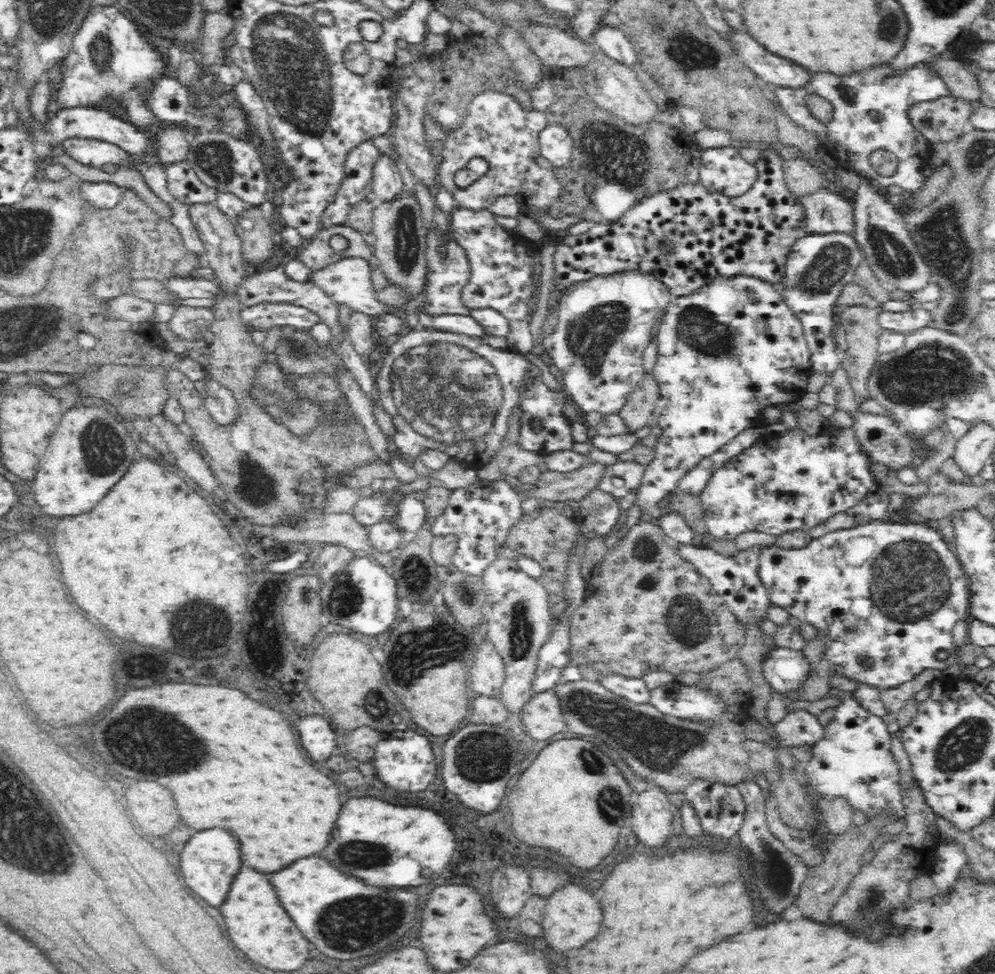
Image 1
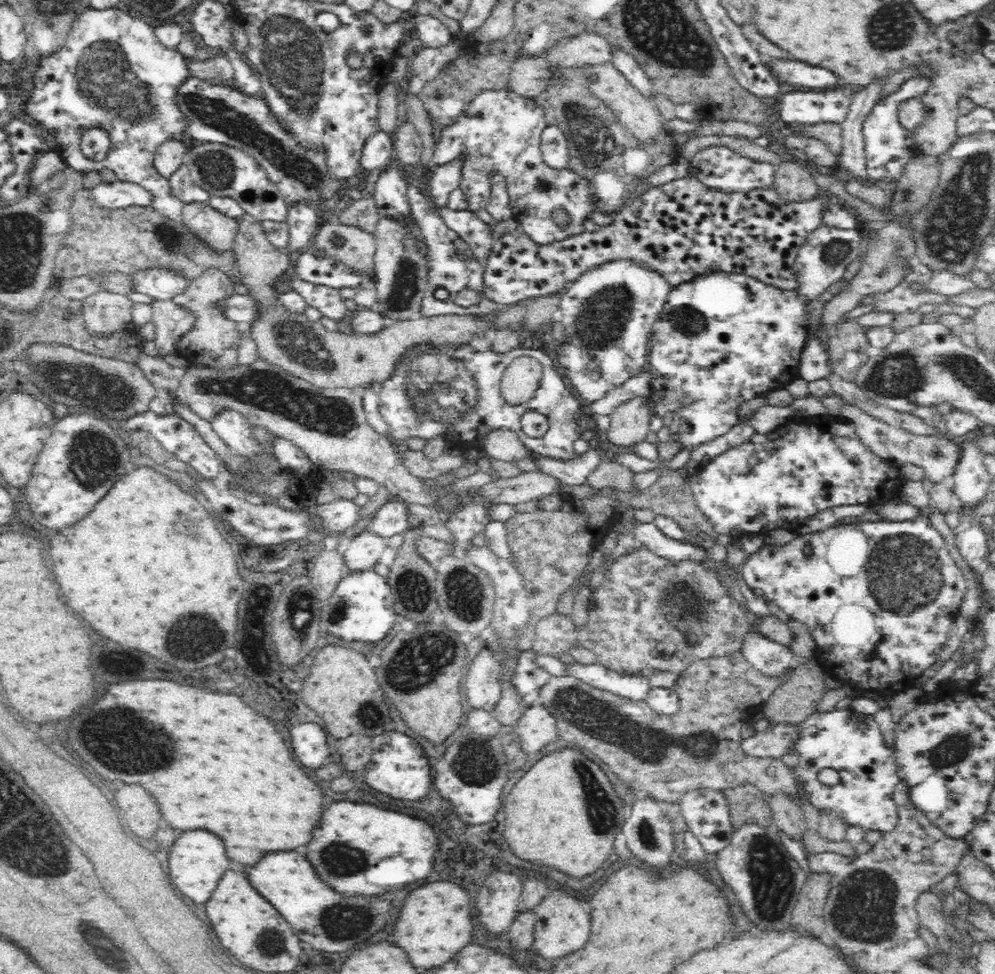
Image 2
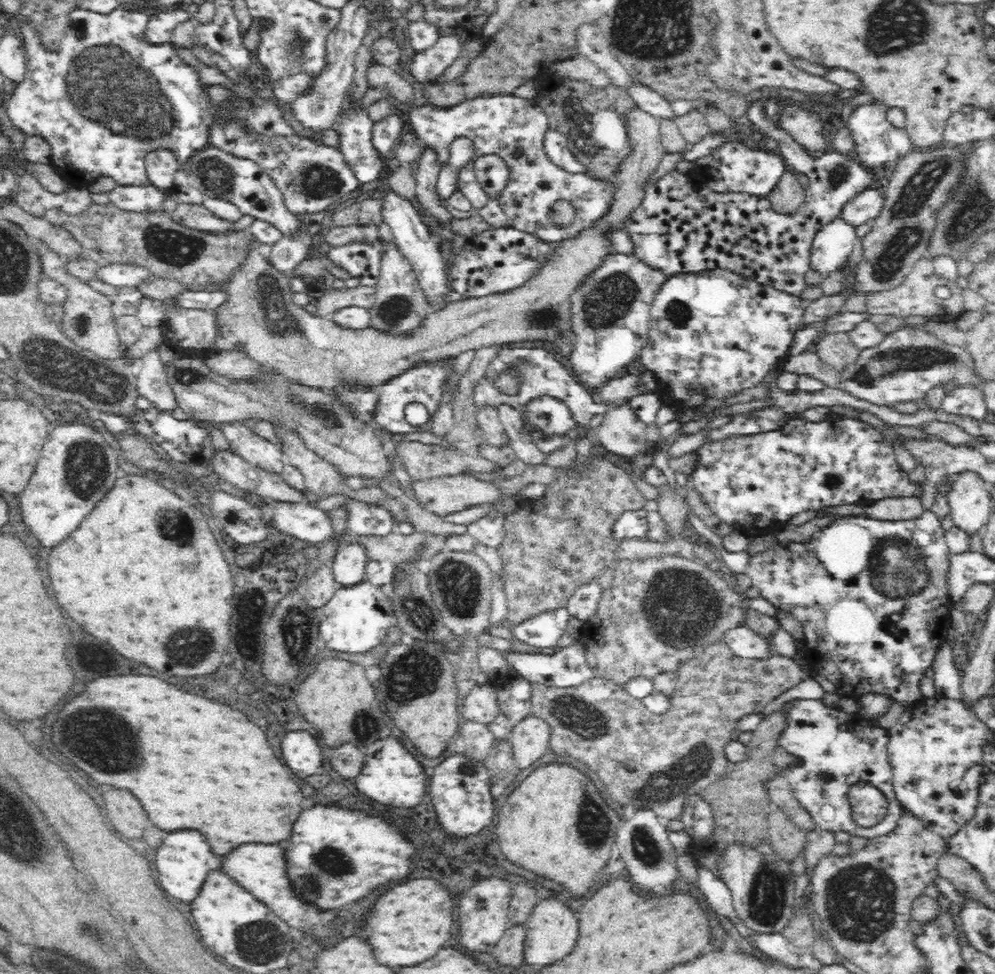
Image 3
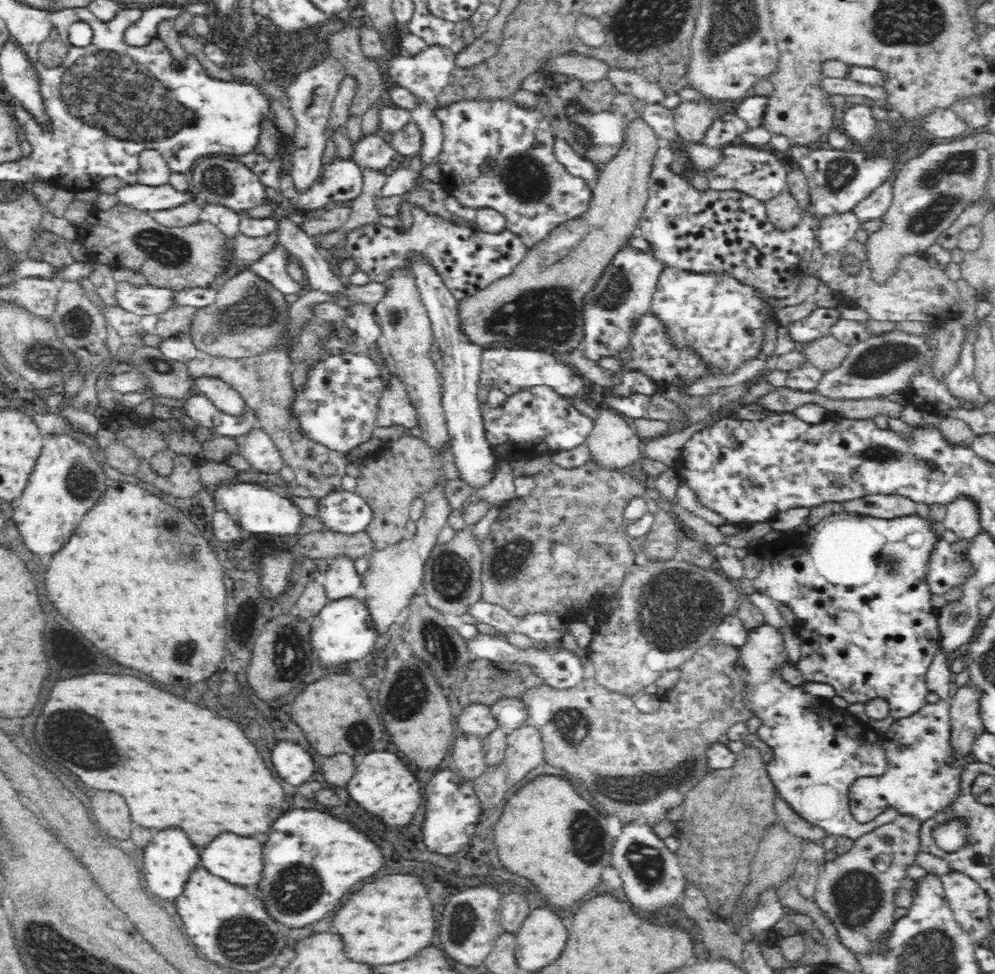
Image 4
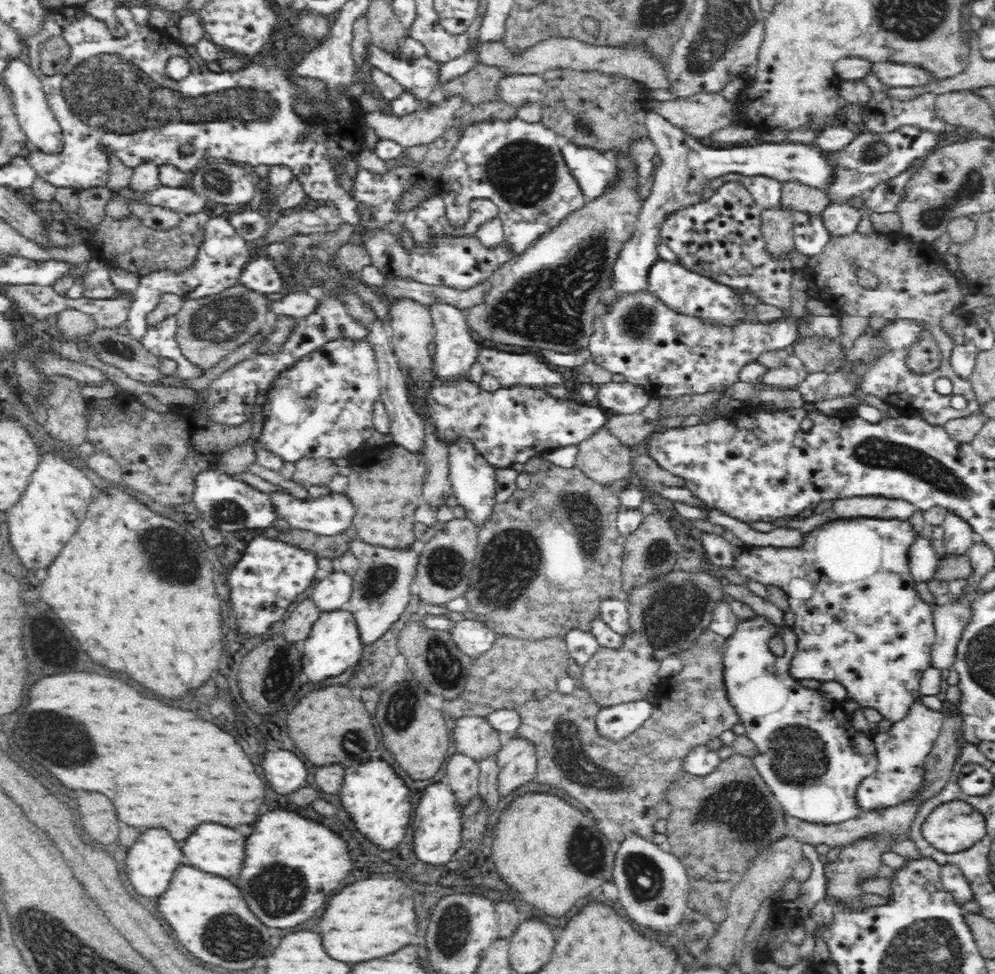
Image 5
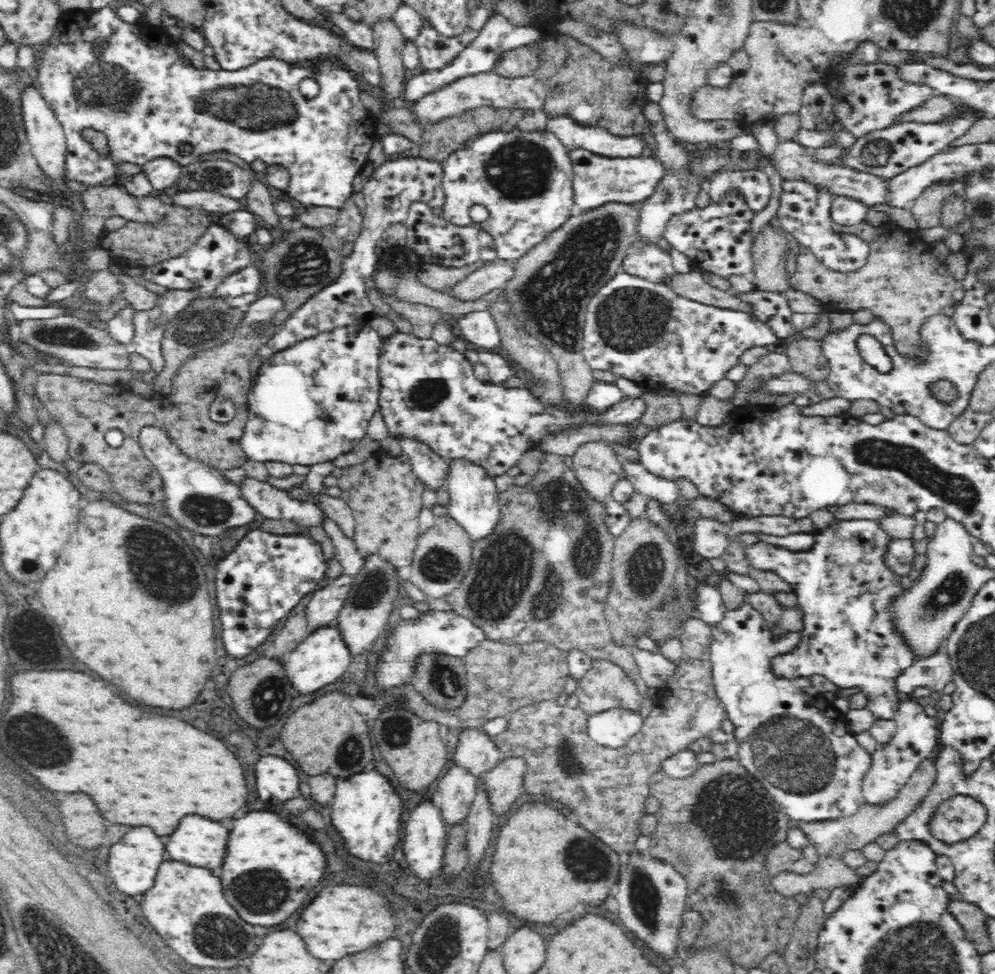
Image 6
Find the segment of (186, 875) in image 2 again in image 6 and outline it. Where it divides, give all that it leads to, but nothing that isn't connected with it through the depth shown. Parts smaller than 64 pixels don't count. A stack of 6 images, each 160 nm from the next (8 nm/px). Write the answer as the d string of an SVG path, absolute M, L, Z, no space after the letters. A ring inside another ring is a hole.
M134 828L128 832L122 842L114 844L110 850L110 873L116 888L126 895L144 894L154 887L156 876L160 872L162 862L169 858L166 852L165 837L158 836L152 828Z

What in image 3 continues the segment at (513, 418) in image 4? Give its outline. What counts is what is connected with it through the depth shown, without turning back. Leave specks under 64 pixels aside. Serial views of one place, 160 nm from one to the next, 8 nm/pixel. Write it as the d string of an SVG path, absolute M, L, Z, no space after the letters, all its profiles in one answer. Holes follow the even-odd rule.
M542 396L528 402L524 410L522 426L524 430L538 427L548 435L570 435L572 440L584 436L587 431L575 426L570 411L563 402L549 396Z

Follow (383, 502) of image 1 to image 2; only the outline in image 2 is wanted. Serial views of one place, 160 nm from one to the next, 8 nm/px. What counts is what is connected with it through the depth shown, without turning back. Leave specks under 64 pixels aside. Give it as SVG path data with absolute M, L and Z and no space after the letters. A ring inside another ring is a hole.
M338 498L328 504L317 505L316 508L317 514L325 519L323 535L328 535L328 537L333 534L338 535L362 521L362 508L352 499Z

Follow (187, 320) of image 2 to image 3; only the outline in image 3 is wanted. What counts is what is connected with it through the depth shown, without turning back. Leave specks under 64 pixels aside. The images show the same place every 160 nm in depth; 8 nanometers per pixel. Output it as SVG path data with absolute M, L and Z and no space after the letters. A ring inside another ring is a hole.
M156 349L144 354L136 369L136 390L137 394L150 400L152 406L171 413L178 408L178 399L172 385L168 383L164 363Z

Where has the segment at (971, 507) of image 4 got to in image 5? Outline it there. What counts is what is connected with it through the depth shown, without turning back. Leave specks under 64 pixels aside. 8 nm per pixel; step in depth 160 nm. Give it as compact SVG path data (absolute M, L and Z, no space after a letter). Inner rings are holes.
M948 511L941 526L944 528L944 537L942 538L944 550L948 555L966 555L977 541L971 525L956 512Z

